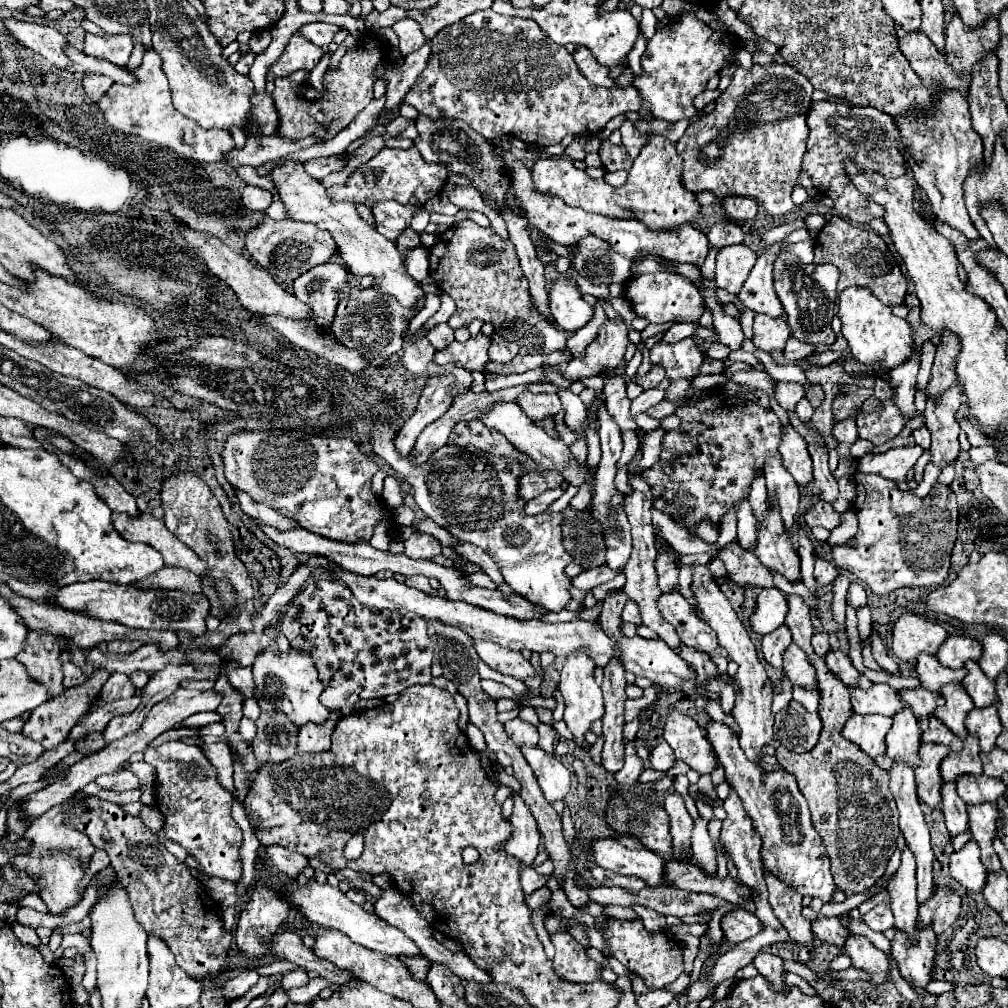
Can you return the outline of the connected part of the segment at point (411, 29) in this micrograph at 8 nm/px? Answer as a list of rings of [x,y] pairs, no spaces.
[[[402,19],[402,21],[394,23],[392,29],[396,31],[396,35],[398,35],[398,39],[400,39],[400,45],[398,45],[398,47],[400,47],[402,55],[408,55],[408,53],[416,51],[416,49],[422,47],[424,41],[426,41],[424,33],[420,31],[420,25],[418,25],[414,19]]]

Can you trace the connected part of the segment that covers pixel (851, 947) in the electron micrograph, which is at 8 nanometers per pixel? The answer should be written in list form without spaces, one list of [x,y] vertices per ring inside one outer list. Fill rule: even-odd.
[[[850,935],[844,945],[844,953],[852,959],[852,967],[866,971],[872,985],[882,985],[888,979],[888,957],[876,949],[866,937]]]

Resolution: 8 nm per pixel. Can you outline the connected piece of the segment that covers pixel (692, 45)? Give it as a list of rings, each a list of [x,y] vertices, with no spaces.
[[[686,11],[670,19],[664,25],[664,29],[650,39],[642,55],[644,75],[634,79],[634,87],[644,95],[644,99],[652,103],[652,113],[656,119],[664,121],[690,119],[698,113],[692,105],[692,99],[706,89],[710,77],[720,73],[730,55],[734,55],[742,67],[752,65],[752,55],[744,49],[736,35],[722,29],[714,31],[694,13]]]

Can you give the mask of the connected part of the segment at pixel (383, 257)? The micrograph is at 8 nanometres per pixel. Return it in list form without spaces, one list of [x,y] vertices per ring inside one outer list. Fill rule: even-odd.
[[[286,161],[278,167],[274,167],[266,177],[274,183],[274,187],[280,195],[280,201],[286,205],[286,219],[314,223],[316,227],[328,229],[332,233],[332,237],[336,239],[340,257],[344,259],[344,263],[350,267],[350,271],[356,277],[366,277],[366,275],[374,277],[372,287],[384,291],[386,295],[392,295],[402,307],[416,309],[418,301],[426,297],[422,287],[408,275],[408,271],[400,259],[400,253],[396,249],[396,243],[392,243],[390,239],[384,239],[384,235],[380,235],[376,229],[372,229],[368,223],[364,223],[352,203],[332,205],[330,199],[326,197],[324,185],[318,179],[310,177],[304,171],[304,165],[300,161]]]

